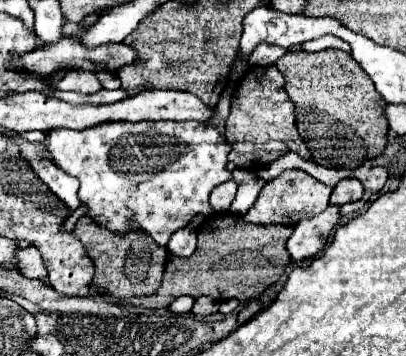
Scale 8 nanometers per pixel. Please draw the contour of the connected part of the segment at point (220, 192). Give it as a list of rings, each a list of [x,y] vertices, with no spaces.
[[[232,177],[230,180],[216,186],[210,194],[210,206],[216,210],[216,212],[228,212],[234,196],[238,189],[238,184]]]

